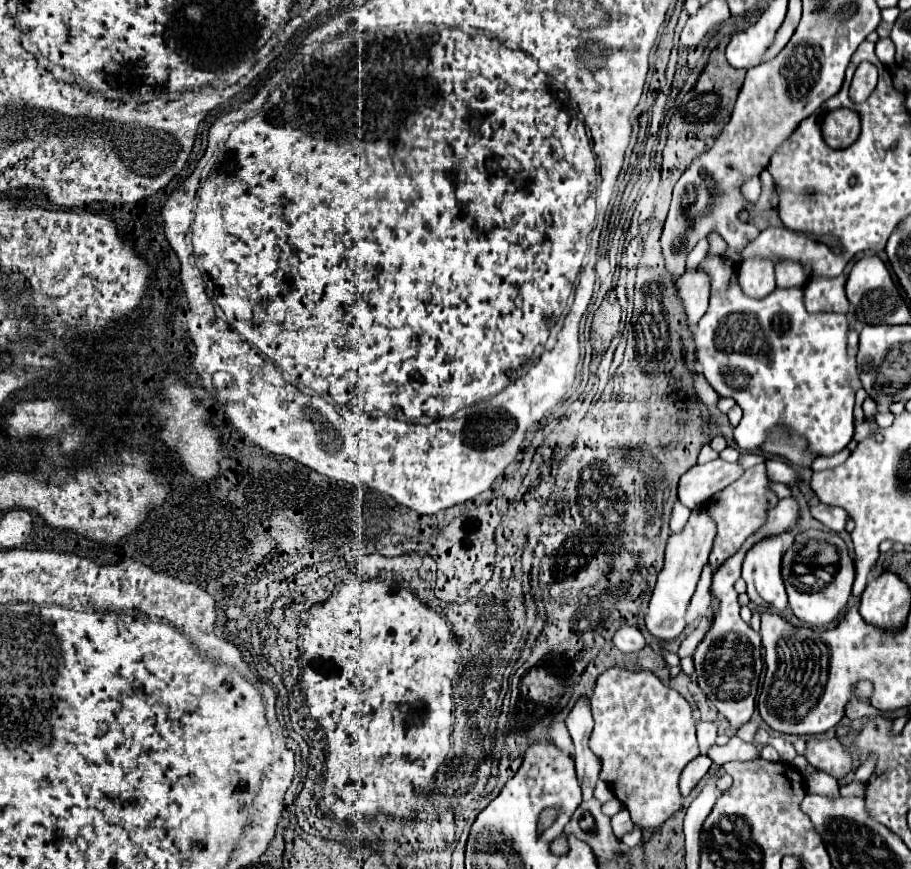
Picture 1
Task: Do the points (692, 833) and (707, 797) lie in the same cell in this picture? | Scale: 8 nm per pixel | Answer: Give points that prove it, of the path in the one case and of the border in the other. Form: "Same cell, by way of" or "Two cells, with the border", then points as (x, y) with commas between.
Same cell, by way of (694, 815)

